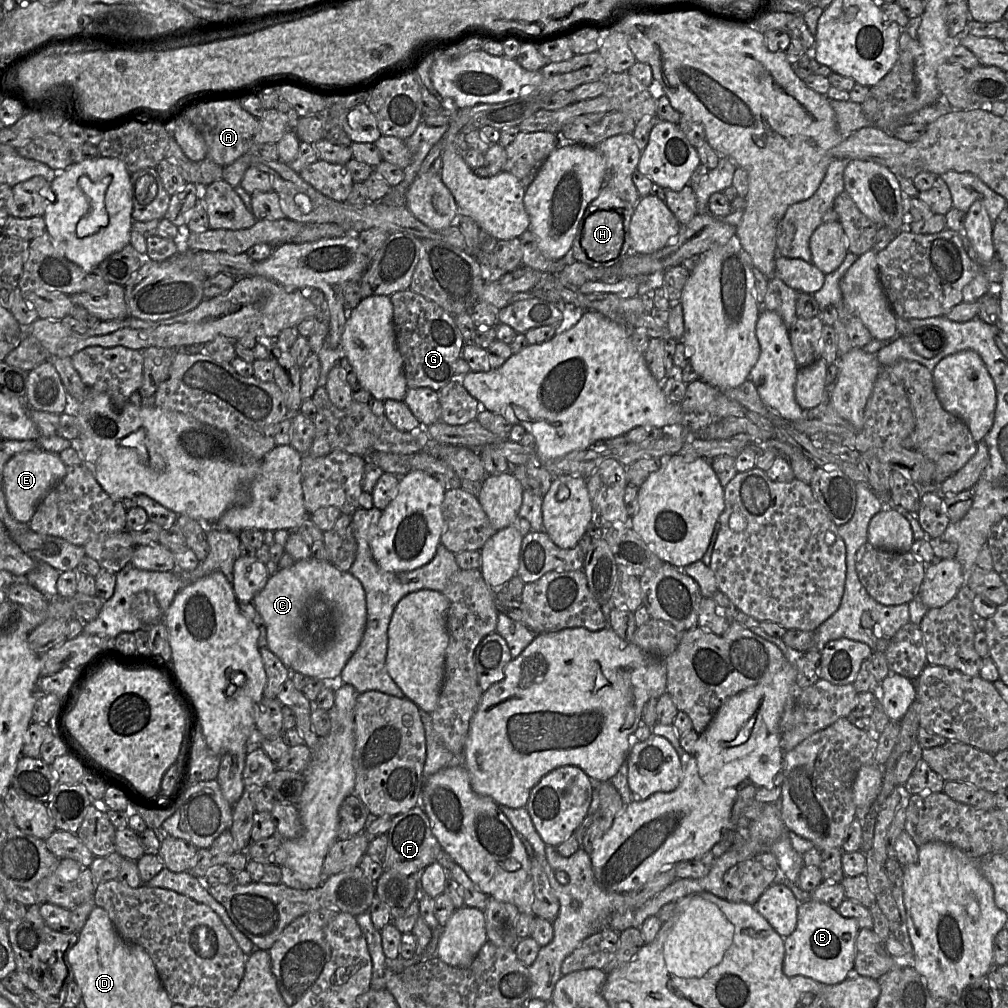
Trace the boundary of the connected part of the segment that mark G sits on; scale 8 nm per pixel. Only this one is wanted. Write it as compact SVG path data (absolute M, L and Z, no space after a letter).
M410 289L393 293L390 300L396 345L403 359L408 388L429 387L438 391L456 380L457 361L466 342L456 325L455 315Z

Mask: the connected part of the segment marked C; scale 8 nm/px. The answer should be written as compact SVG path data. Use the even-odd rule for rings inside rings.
M313 559L296 561L291 567L282 569L270 577L266 586L251 603L264 621L267 631L266 648L273 652L291 672L299 672L320 680L340 676L362 640L367 620L366 596L361 582L349 571L342 572L330 562ZM315 598L325 601L329 610L318 617L310 617L308 604Z

